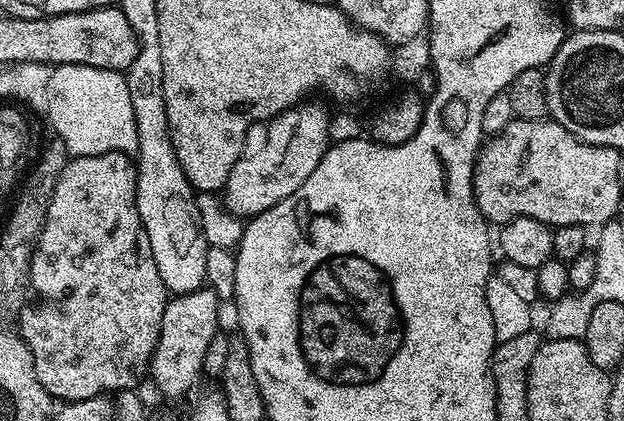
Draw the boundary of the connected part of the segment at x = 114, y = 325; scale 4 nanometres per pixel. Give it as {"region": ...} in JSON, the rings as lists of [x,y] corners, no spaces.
{"region":[[[110,151],[100,155],[81,155],[72,158],[63,167],[61,177],[53,189],[53,197],[49,201],[49,209],[45,217],[45,225],[39,234],[39,241],[34,251],[31,252],[29,264],[29,287],[35,290],[39,300],[30,307],[24,306],[18,312],[18,334],[33,357],[33,369],[37,373],[37,381],[51,395],[52,400],[76,403],[94,395],[107,395],[128,389],[138,388],[139,378],[148,374],[151,365],[151,354],[155,351],[157,337],[161,329],[161,317],[167,314],[167,300],[169,292],[161,281],[161,273],[157,273],[157,265],[153,265],[153,253],[149,249],[149,237],[143,228],[141,217],[137,213],[135,204],[135,173],[137,167],[130,154],[121,151]]]}

